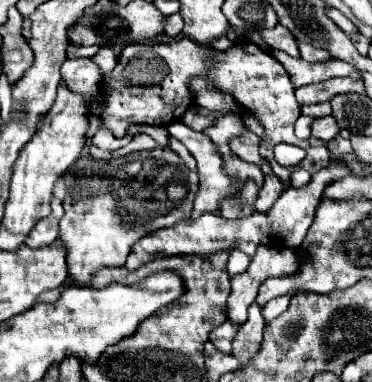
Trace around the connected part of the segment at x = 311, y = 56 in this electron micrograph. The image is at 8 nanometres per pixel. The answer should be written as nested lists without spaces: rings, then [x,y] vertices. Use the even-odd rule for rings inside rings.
[[[297,41],[297,45],[299,45],[299,51],[301,51],[301,59],[305,59],[305,61],[317,63],[317,61],[331,59],[329,51],[325,51],[325,49],[317,49],[317,47],[313,47],[309,43],[303,43],[303,41]]]

